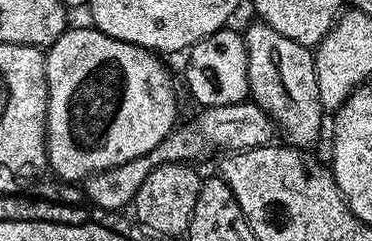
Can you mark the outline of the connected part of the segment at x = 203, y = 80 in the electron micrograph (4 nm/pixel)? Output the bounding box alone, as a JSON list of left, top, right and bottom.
[184,26,249,108]

